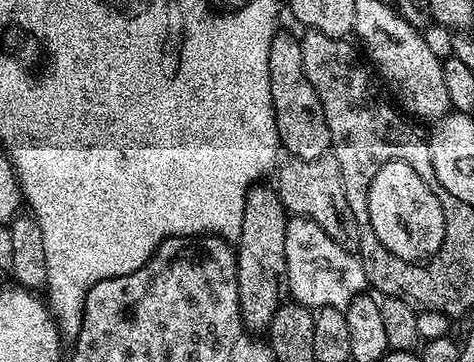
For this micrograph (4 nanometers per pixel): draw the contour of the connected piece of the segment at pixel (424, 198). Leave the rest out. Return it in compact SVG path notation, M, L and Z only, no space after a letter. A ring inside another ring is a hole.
M401 159L383 164L370 182L368 225L373 228L372 235L399 259L408 262L426 261L439 250L445 239L446 218L443 216L440 195L436 191L434 193L429 185L426 179ZM395 192L401 192L401 214Z

